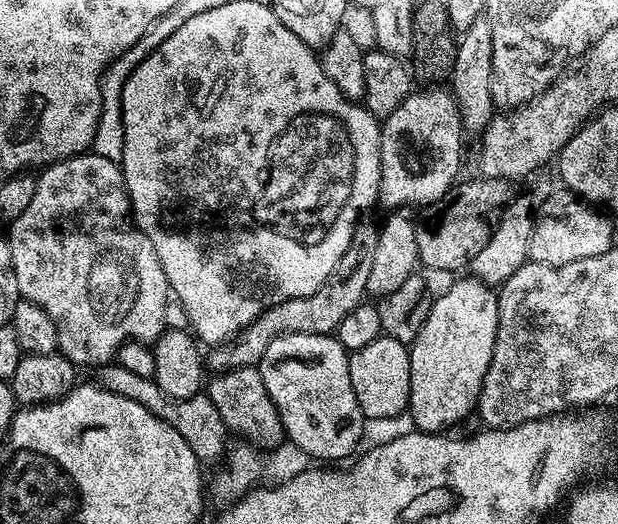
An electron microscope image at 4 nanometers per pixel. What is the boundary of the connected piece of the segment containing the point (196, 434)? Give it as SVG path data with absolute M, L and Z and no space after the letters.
M107 363L101 366L100 373L102 373L101 384L108 391L112 391L116 395L124 395L124 399L132 399L132 403L140 403L140 407L144 407L149 413L168 422L176 431L180 431L180 435L184 435L184 443L188 443L188 447L192 447L199 462L214 461L218 456L219 460L227 452L228 430L224 419L220 419L220 411L216 411L216 407L210 402L209 397L199 395L177 401L175 397L164 395L164 391L160 391L160 387L153 377L144 378L136 375L135 372L128 371L126 367L117 363Z

